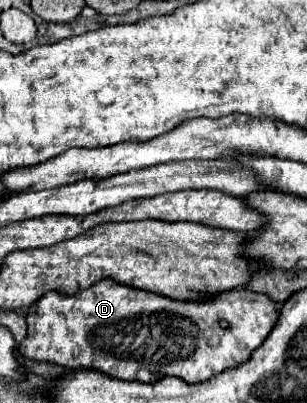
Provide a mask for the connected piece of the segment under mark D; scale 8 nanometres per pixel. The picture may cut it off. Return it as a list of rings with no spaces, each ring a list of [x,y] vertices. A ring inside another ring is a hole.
[[[101,279],[75,295],[67,297],[51,291],[35,301],[27,311],[29,331],[19,345],[19,353],[71,371],[95,369],[127,381],[155,383],[165,375],[175,375],[185,383],[201,383],[247,361],[271,333],[277,319],[275,303],[267,295],[247,289],[233,289],[211,301],[191,303],[125,287],[113,279]],[[221,321],[227,321],[229,329],[223,329]],[[205,329],[219,333],[219,345],[211,347],[205,343]]]

